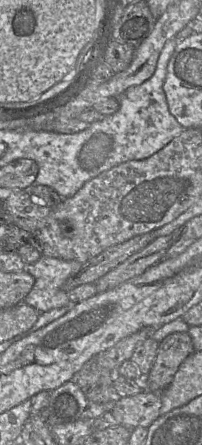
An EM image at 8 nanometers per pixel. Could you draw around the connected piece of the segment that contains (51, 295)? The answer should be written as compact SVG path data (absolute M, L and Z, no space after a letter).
M41 256L37 262L25 265L25 272L34 277L35 283L23 302L33 306L39 313L62 307L67 307L68 311L73 303L70 302L65 284L82 265L79 261L47 256Z

